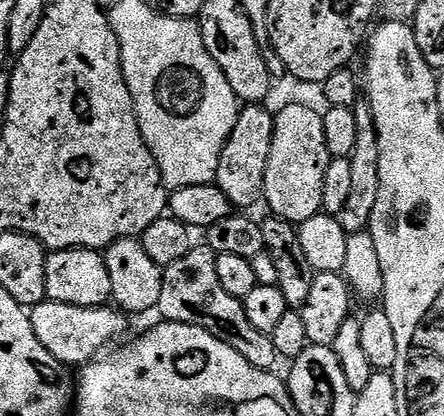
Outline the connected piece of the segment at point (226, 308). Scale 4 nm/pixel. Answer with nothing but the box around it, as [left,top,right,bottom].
[158,244,278,370]

